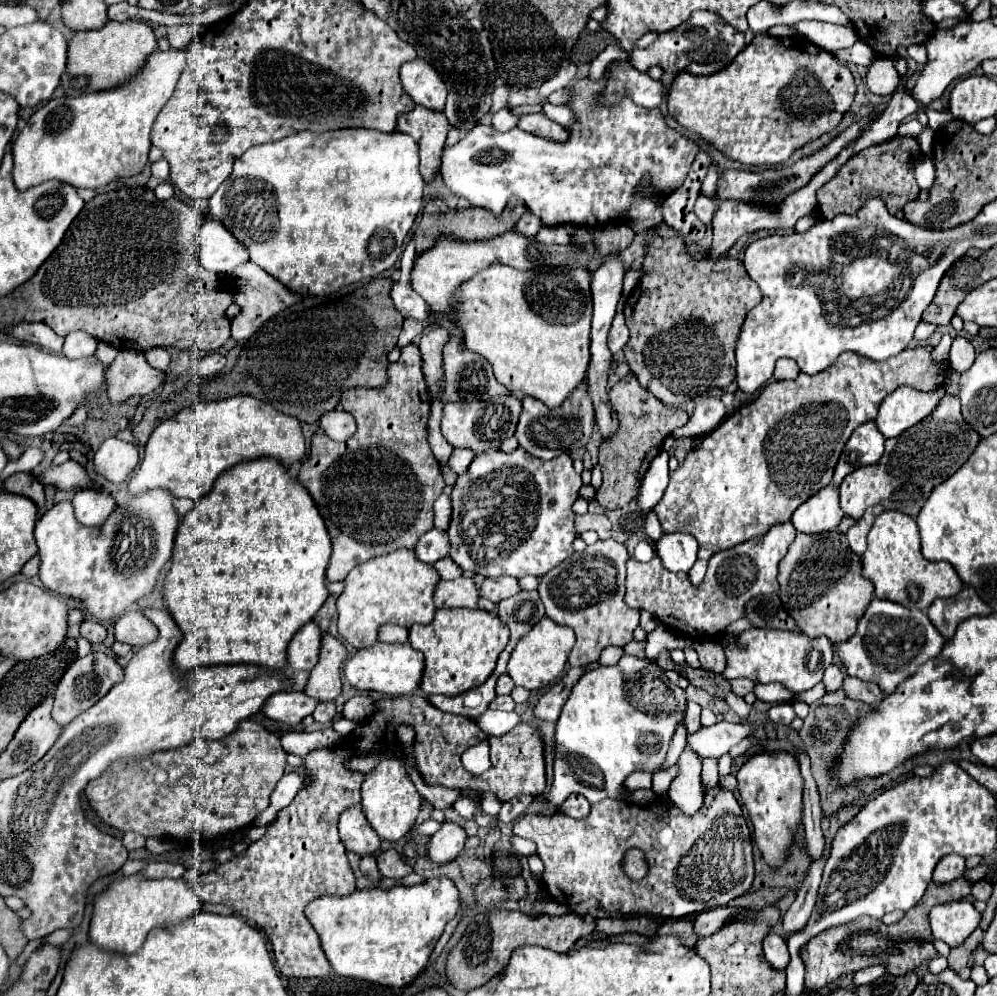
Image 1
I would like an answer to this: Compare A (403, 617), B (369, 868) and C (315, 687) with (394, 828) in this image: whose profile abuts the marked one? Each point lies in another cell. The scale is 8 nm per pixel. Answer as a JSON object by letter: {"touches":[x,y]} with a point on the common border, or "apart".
{"A":"apart","B":"apart","C":"apart"}

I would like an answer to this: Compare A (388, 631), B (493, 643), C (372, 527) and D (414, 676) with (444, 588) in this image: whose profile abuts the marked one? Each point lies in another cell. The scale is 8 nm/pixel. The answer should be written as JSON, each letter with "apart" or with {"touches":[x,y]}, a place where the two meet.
{"A":"apart","B":{"touches":[457,607]},"C":"apart","D":"apart"}

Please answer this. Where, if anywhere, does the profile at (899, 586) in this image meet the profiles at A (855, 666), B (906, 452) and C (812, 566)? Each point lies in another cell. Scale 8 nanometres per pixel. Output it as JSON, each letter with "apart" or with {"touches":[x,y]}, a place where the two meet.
{"A":{"touches":[899,604]},"B":{"touches":[900,511]},"C":{"touches":[866,577]}}

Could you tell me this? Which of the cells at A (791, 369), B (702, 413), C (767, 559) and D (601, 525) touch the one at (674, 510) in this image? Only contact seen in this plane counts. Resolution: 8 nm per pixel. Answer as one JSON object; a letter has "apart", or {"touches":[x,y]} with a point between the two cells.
{"A":{"touches":[788,378]},"B":{"touches":[714,428]},"C":{"touches":[727,549]},"D":"apart"}

